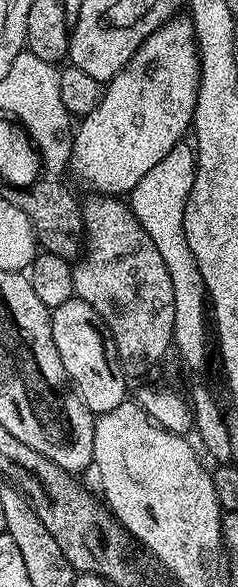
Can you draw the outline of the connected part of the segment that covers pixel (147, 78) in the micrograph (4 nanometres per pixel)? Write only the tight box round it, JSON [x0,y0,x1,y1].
[70,18,200,197]

